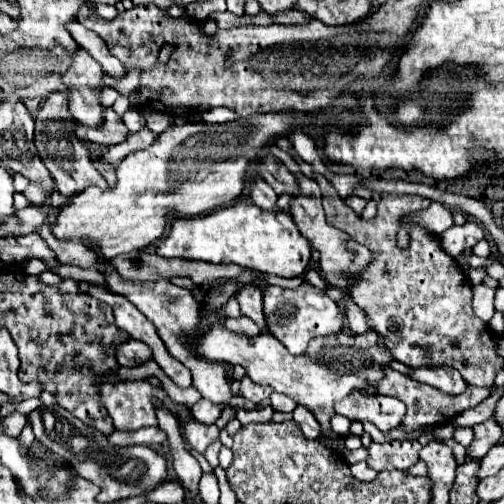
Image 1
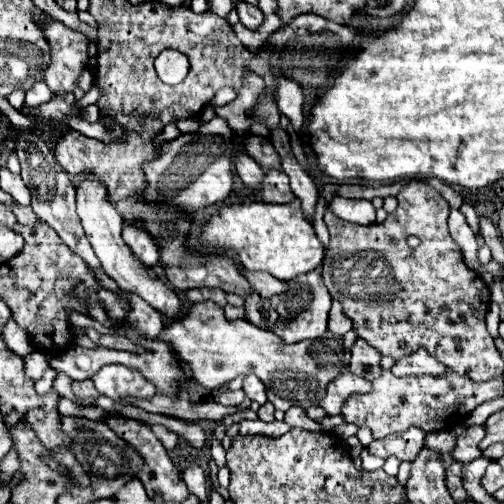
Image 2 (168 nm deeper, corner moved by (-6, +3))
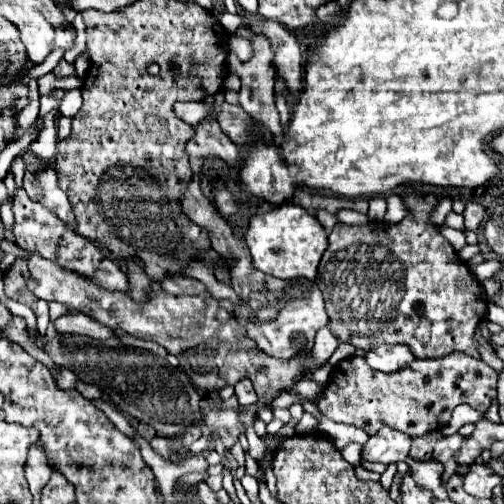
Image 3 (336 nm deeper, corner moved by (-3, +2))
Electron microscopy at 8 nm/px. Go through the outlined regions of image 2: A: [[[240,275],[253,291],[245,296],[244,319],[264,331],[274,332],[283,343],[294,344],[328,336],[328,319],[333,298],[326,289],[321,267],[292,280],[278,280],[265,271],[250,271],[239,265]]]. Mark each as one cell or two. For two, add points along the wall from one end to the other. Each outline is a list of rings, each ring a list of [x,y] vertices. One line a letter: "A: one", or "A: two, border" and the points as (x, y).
A: one

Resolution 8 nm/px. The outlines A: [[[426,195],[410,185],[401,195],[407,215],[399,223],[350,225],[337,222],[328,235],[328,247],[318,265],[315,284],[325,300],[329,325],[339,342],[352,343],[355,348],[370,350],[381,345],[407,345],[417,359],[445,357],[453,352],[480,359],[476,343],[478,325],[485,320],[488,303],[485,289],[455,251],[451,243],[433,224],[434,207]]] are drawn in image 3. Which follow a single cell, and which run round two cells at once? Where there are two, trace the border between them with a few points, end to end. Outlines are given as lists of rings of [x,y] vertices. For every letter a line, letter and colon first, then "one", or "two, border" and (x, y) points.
A: one

